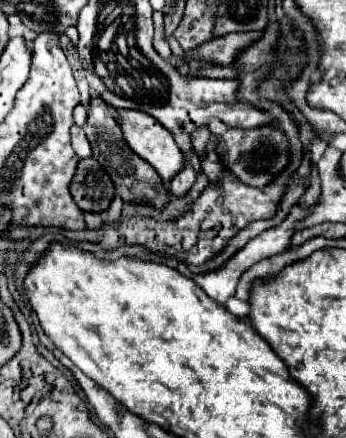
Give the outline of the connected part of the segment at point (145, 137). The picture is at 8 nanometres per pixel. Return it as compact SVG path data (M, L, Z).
M116 110L116 120L122 128L124 140L128 142L128 146L142 158L146 160L166 182L174 178L174 174L178 174L184 166L184 156L174 140L174 136L170 132L166 132L166 128L162 128L162 124L158 124L158 120L154 120L152 116L146 116L146 112L138 112L138 110Z

